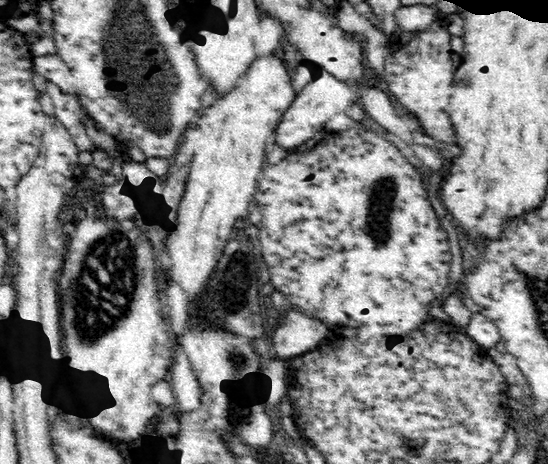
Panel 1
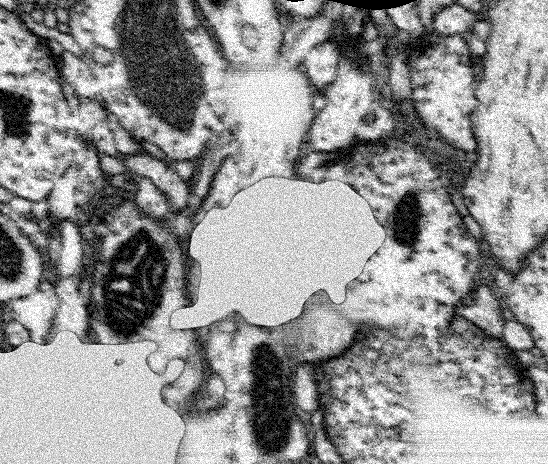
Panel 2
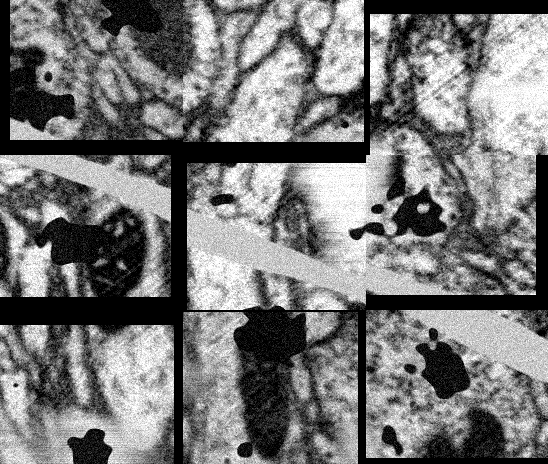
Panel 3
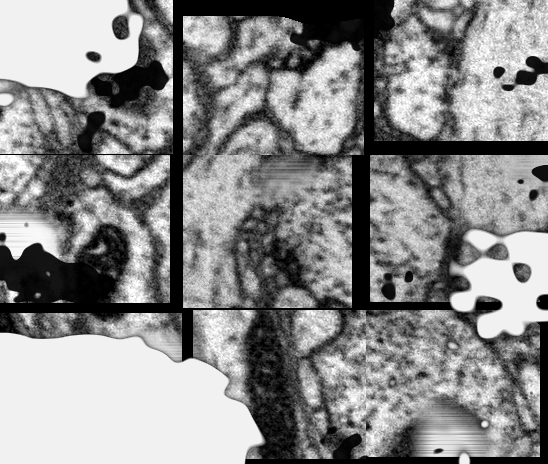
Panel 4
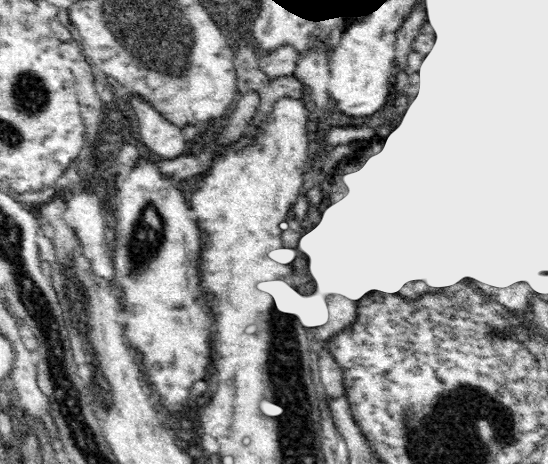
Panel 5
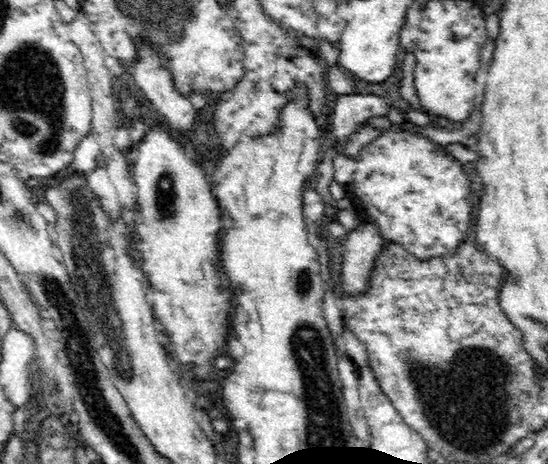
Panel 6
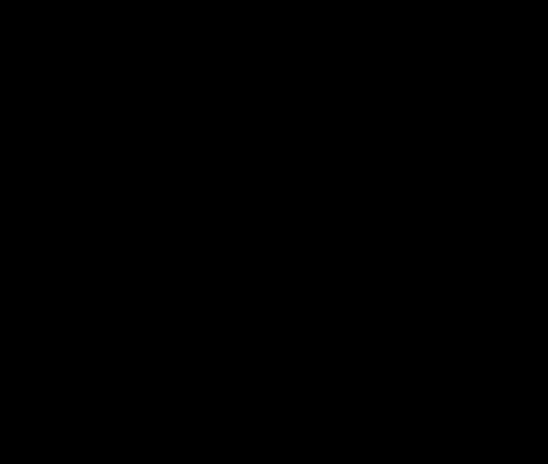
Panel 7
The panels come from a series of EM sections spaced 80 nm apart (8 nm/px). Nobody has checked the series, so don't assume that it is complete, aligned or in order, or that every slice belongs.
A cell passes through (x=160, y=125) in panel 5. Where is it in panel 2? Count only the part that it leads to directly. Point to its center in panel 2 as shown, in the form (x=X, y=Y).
(x=163, y=172)

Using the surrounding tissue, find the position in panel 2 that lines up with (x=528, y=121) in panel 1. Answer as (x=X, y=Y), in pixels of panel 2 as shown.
(x=547, y=122)

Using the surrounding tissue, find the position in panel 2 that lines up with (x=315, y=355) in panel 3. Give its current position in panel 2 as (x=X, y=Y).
(x=330, y=370)

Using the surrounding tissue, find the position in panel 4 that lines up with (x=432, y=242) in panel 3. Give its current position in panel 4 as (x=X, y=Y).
(x=420, y=279)

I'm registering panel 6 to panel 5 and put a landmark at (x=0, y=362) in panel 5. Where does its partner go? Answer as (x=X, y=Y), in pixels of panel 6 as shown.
(x=16, y=348)

